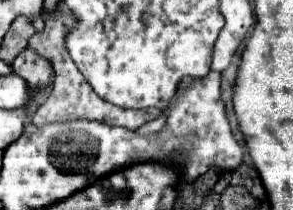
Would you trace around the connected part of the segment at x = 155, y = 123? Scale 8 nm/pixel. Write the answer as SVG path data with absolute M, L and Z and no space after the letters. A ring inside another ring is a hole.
M162 114L159 118L144 124L142 127L136 130L140 135L149 135L150 133L158 133L162 130L166 123L166 118Z

